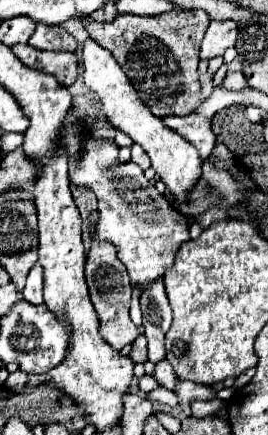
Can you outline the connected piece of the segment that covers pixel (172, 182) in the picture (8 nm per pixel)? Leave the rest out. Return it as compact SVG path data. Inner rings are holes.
M86 39L82 43L80 53L82 53L84 83L98 97L108 121L120 131L124 131L126 135L130 135L134 143L142 145L142 149L148 153L152 161L154 171L160 175L162 183L166 185L166 189L174 195L178 203L184 203L190 189L200 181L200 175L202 175L202 159L196 147L190 141L186 141L182 135L178 135L174 129L166 127L156 115L150 113L150 109L136 97L136 91L130 85L126 73L120 69L120 65L116 63L116 59L108 49L100 47L94 39Z

